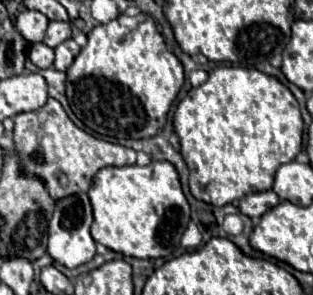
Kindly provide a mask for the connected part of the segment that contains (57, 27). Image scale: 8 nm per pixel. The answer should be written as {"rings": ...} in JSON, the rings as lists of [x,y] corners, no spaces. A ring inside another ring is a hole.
{"rings":[[[50,22],[48,30],[46,30],[46,36],[44,36],[44,44],[50,46],[50,48],[56,48],[64,40],[68,40],[70,36],[72,36],[70,22]]]}

